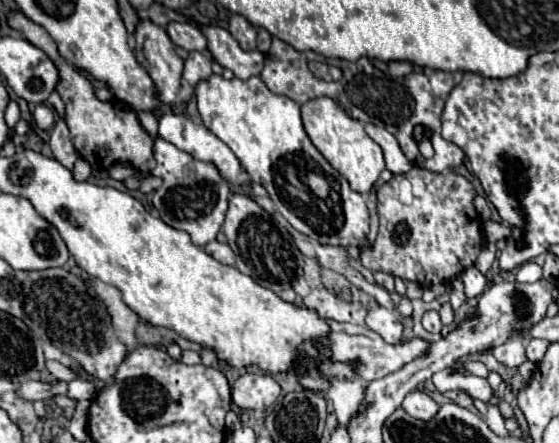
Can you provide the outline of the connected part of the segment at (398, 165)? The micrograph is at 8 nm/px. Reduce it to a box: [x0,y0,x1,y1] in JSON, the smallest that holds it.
[364,123,412,175]

